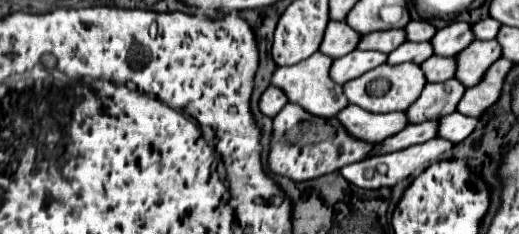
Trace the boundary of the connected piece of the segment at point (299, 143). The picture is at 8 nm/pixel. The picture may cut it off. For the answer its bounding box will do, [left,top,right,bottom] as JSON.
[268,104,376,182]

